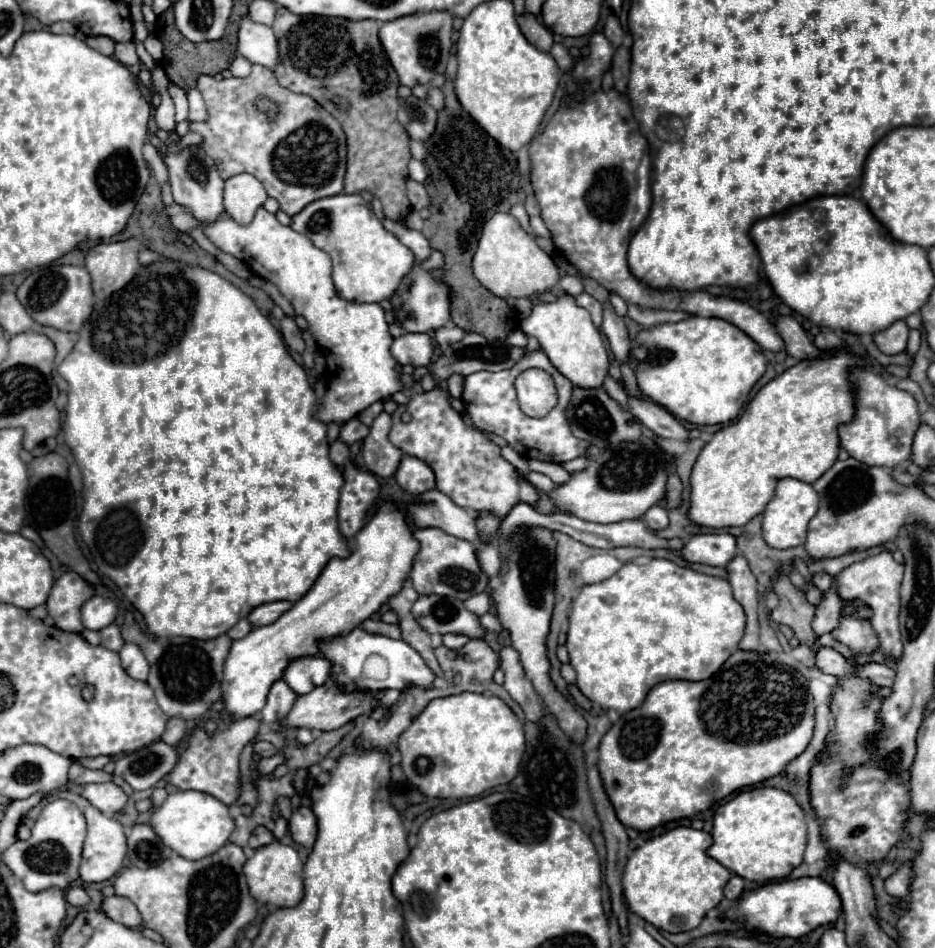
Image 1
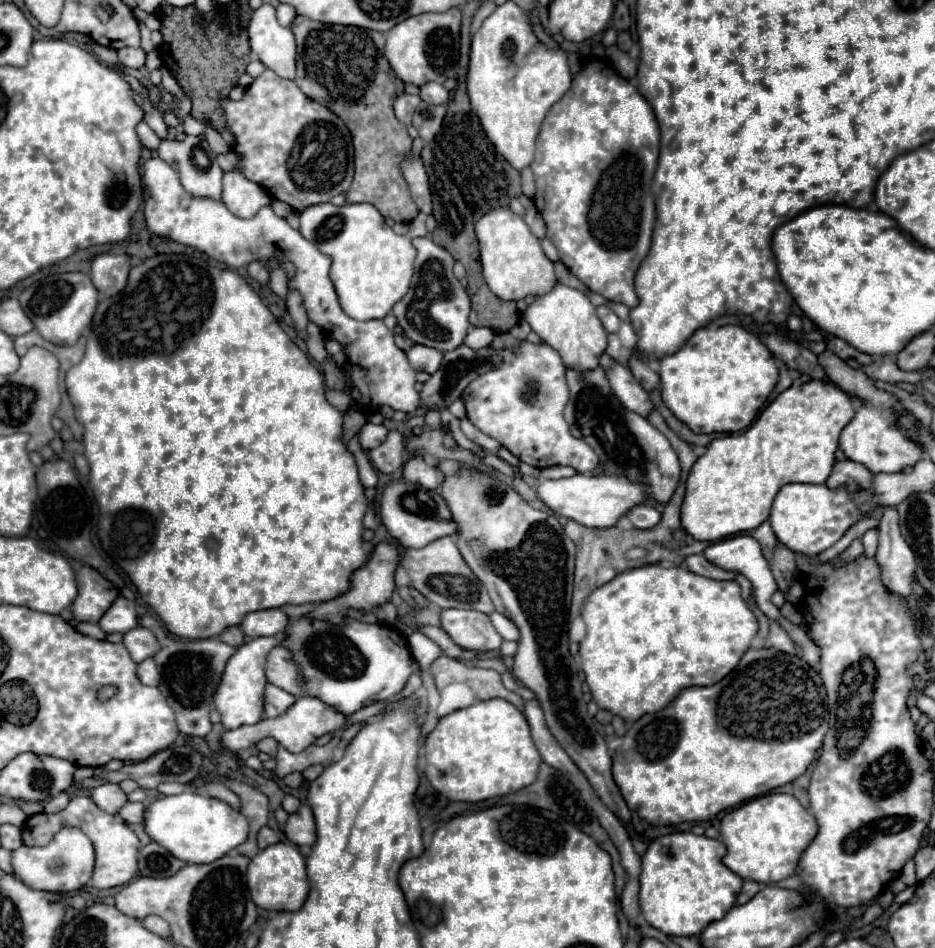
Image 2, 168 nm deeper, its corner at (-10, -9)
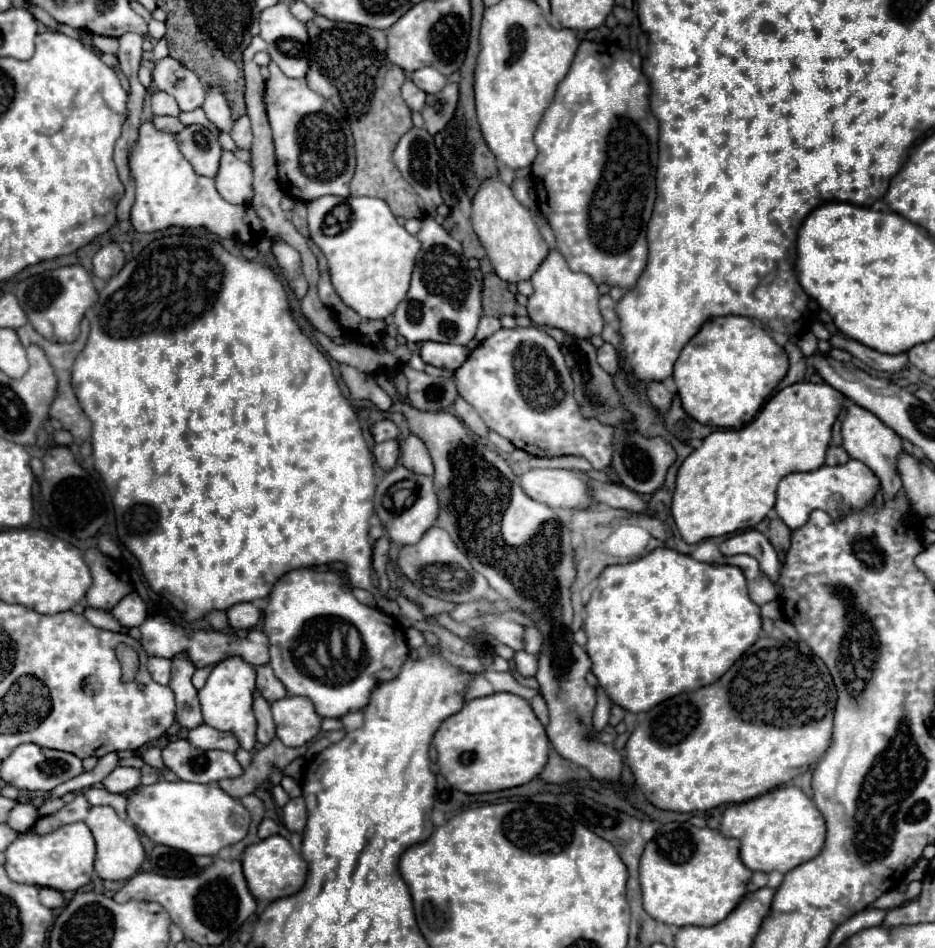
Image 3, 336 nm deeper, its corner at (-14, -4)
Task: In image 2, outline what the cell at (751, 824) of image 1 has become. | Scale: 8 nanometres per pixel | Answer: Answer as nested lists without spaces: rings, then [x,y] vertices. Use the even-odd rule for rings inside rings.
[[[766,794],[742,804],[722,818],[720,840],[728,848],[722,862],[744,880],[774,884],[796,872],[800,856],[814,840],[816,832],[816,818],[792,794]]]

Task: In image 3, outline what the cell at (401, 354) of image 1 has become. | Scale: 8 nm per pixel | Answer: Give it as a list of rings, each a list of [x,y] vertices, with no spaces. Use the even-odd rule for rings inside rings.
[[[426,341],[422,343],[420,357],[424,363],[456,371],[466,359],[468,359],[468,349],[460,345],[448,345],[448,343],[436,343],[436,341]]]

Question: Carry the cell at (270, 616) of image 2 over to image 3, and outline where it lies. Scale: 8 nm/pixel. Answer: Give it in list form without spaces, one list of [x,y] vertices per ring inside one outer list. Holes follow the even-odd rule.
[[[238,603],[236,607],[230,607],[226,611],[226,615],[228,615],[228,621],[230,621],[232,629],[250,631],[262,621],[264,611],[258,609],[256,605],[252,605],[252,603]]]

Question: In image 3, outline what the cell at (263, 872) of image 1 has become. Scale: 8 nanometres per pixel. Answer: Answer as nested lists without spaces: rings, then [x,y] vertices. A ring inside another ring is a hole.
[[[272,835],[264,841],[258,841],[252,847],[246,847],[242,855],[242,867],[244,867],[244,877],[248,881],[248,889],[256,899],[264,901],[276,901],[298,893],[304,887],[308,875],[308,865],[304,863],[302,855],[294,851],[290,841],[284,839],[282,835]]]

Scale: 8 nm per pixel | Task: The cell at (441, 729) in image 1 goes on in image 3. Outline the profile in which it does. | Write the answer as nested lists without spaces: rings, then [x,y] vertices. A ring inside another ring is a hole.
[[[494,693],[488,697],[468,701],[462,707],[462,711],[454,713],[438,727],[432,743],[438,753],[440,773],[454,789],[462,793],[490,793],[530,783],[544,769],[550,751],[546,731],[542,723],[536,719],[532,707],[528,705],[526,699],[520,699],[518,695],[512,693]]]

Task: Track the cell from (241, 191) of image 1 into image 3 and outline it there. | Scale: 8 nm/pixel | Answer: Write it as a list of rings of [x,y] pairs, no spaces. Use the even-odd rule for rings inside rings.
[[[224,151],[220,159],[220,171],[216,175],[218,193],[232,205],[248,205],[254,197],[254,175],[250,163],[234,157],[232,151]]]

